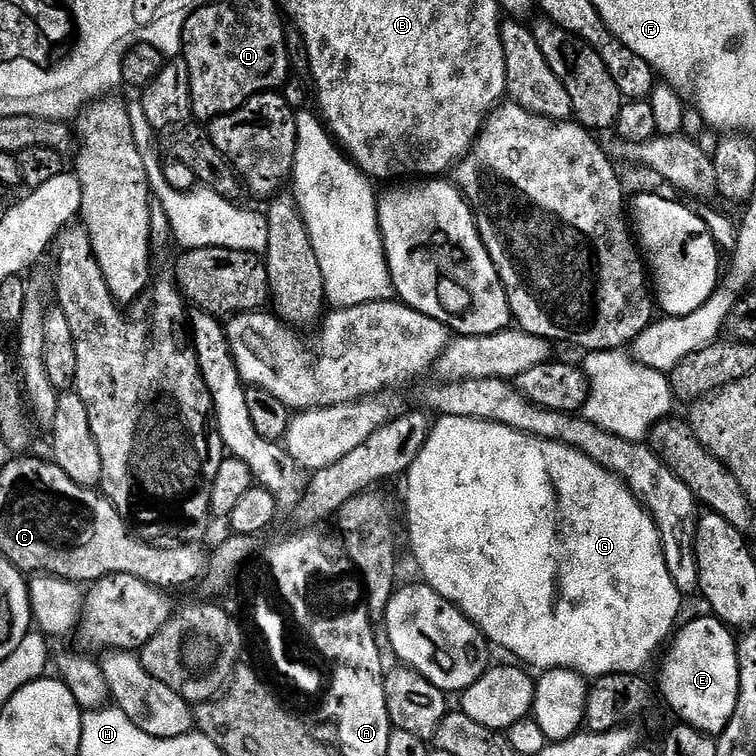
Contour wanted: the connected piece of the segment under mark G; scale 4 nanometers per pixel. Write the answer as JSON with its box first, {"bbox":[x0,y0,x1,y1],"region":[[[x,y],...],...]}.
{"bbox":[406,415,682,678],"region":[[[441,415],[439,419],[433,423],[432,432],[426,438],[426,446],[418,450],[418,458],[414,458],[406,473],[408,540],[412,543],[416,564],[424,575],[421,576],[423,583],[446,598],[455,608],[459,608],[465,618],[480,629],[489,645],[496,647],[497,644],[498,647],[505,648],[510,655],[521,660],[517,660],[521,665],[529,669],[569,668],[585,678],[639,673],[639,668],[646,667],[648,659],[659,650],[660,643],[662,648],[665,641],[673,635],[677,627],[676,619],[680,616],[680,600],[682,601],[678,586],[674,586],[674,578],[670,578],[670,570],[666,566],[660,545],[660,535],[648,509],[636,499],[635,494],[616,473],[607,472],[601,464],[569,444],[544,440],[541,436],[531,436],[489,420],[445,415]]]}

